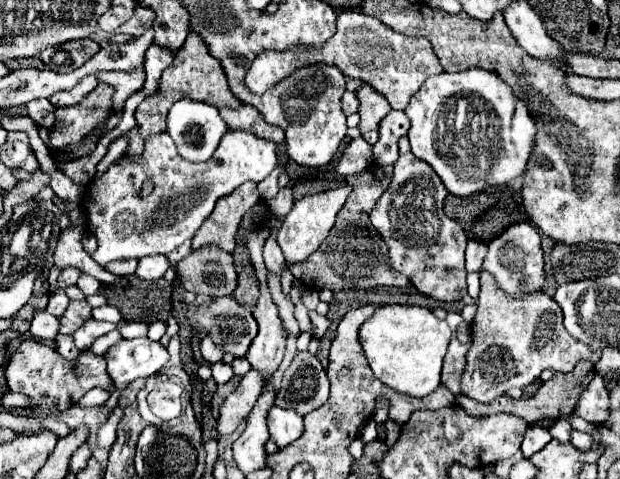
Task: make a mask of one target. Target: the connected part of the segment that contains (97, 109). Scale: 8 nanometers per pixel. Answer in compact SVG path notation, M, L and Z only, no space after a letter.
M99 83L85 101L57 109L55 119L61 123L61 127L49 131L51 145L57 149L65 149L101 127L113 113L113 93L115 89L111 85Z

